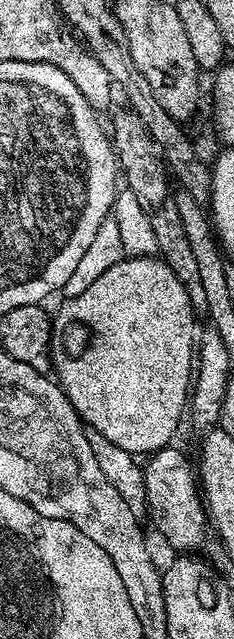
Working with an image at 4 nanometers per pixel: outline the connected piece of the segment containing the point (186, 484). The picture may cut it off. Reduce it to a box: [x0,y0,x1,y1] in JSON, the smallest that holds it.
[142,446,209,554]

